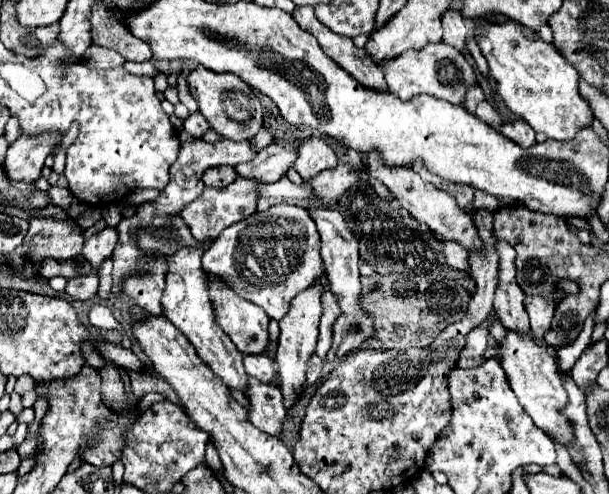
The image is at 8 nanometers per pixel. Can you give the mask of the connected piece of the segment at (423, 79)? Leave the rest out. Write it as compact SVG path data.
M431 43L419 51L405 51L403 55L391 61L383 61L381 69L385 73L389 91L397 95L401 101L407 101L425 93L425 95L433 95L437 99L449 101L453 105L463 105L467 89L479 85L479 75L469 65L465 53L461 53L459 49L447 43Z

